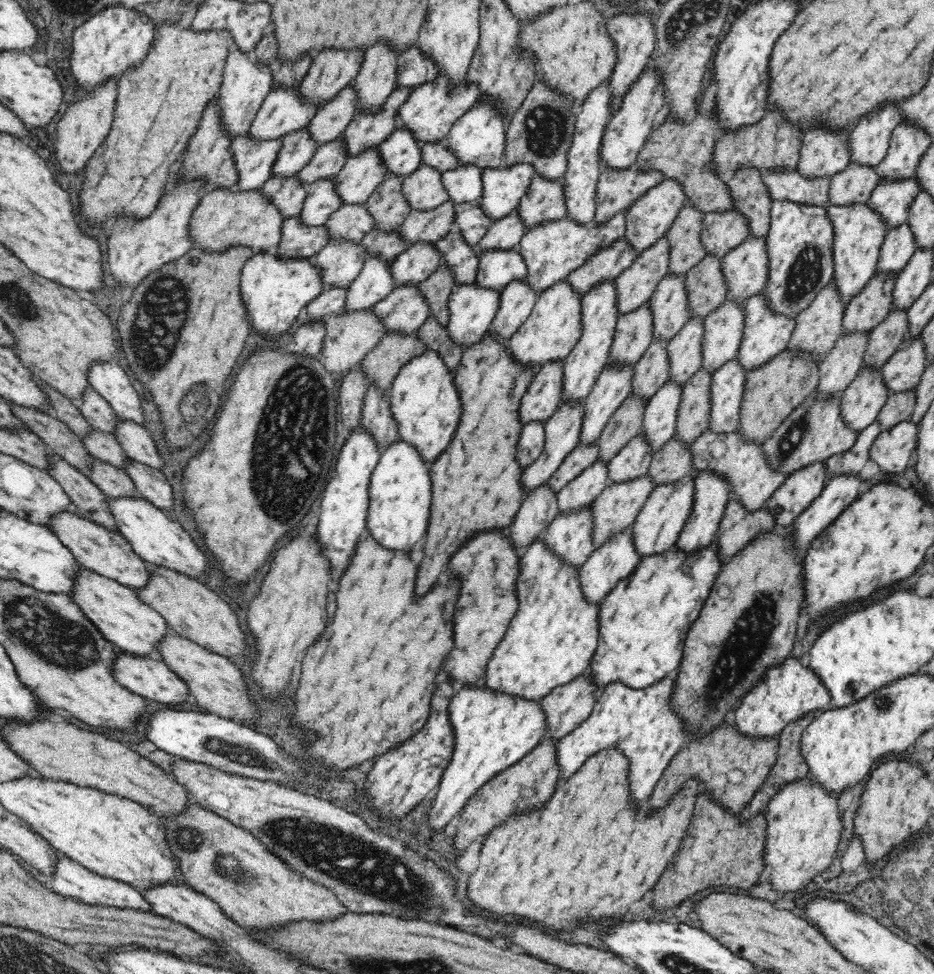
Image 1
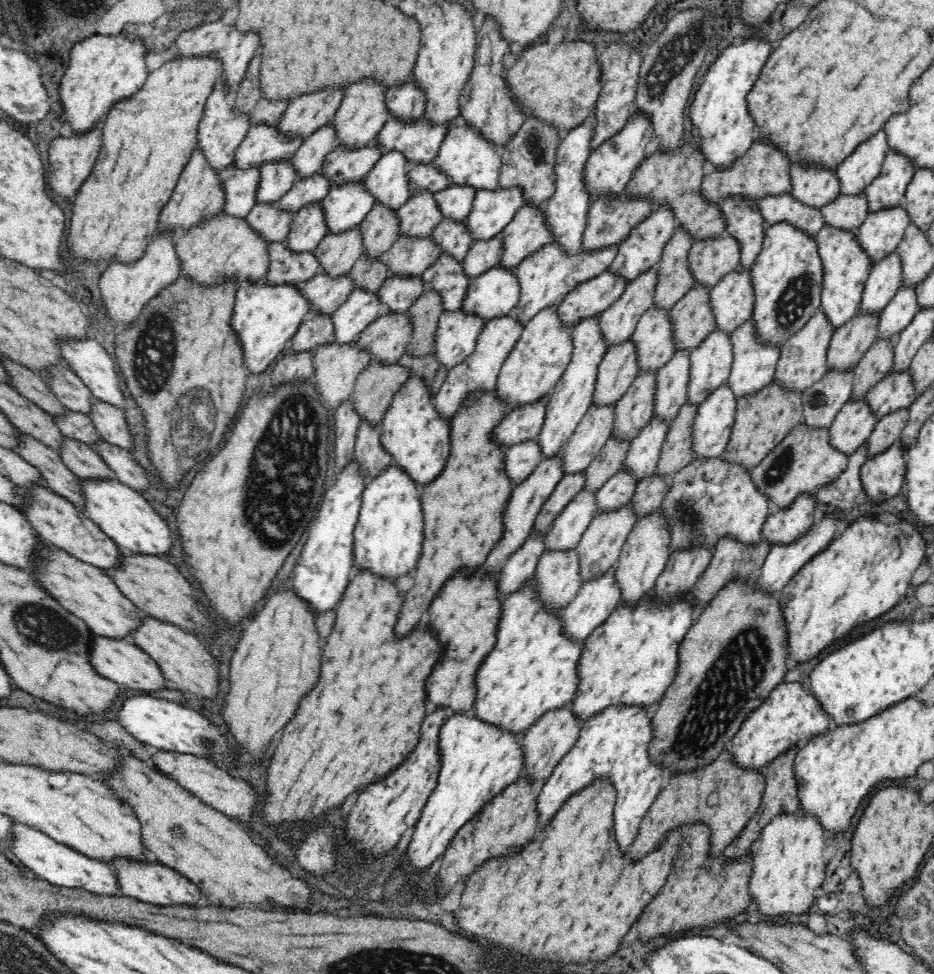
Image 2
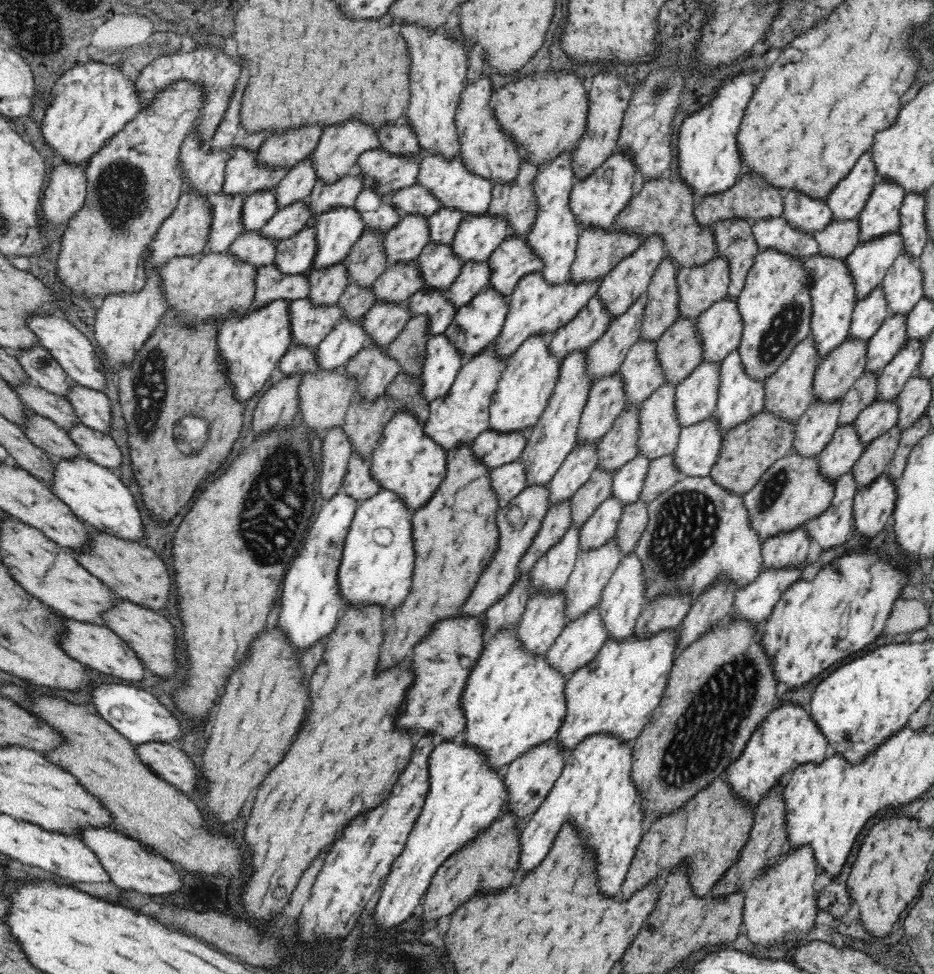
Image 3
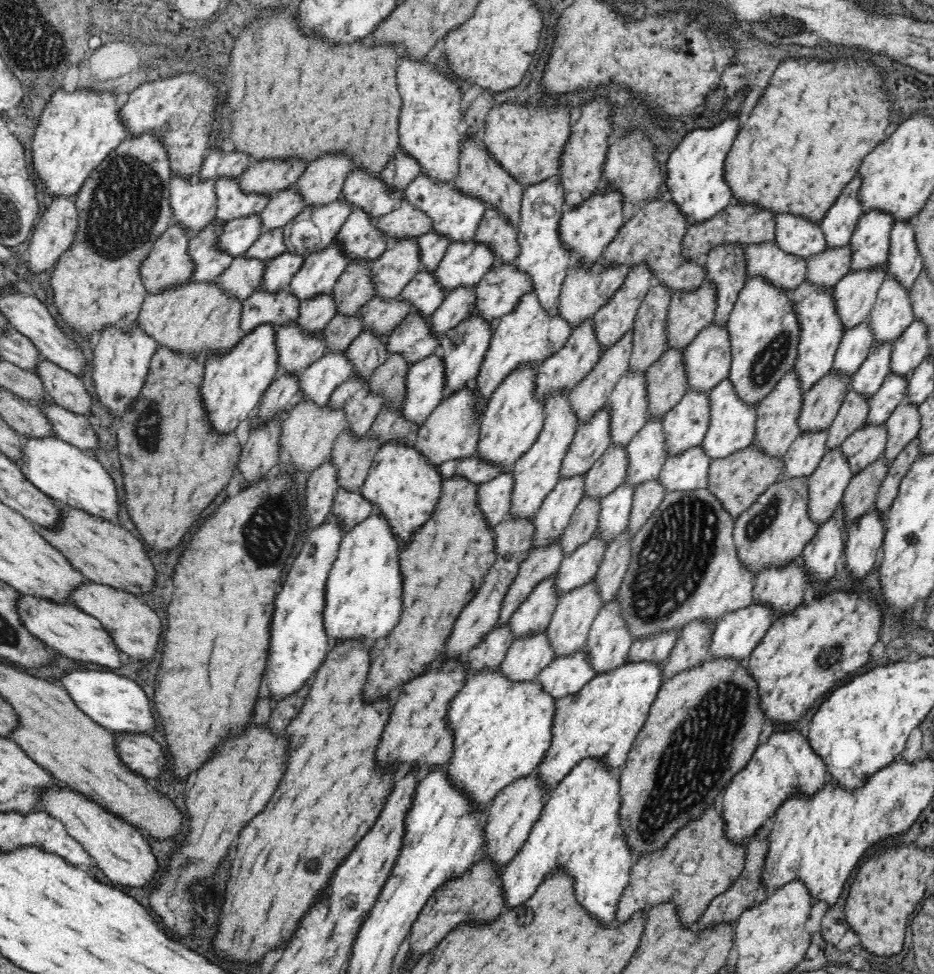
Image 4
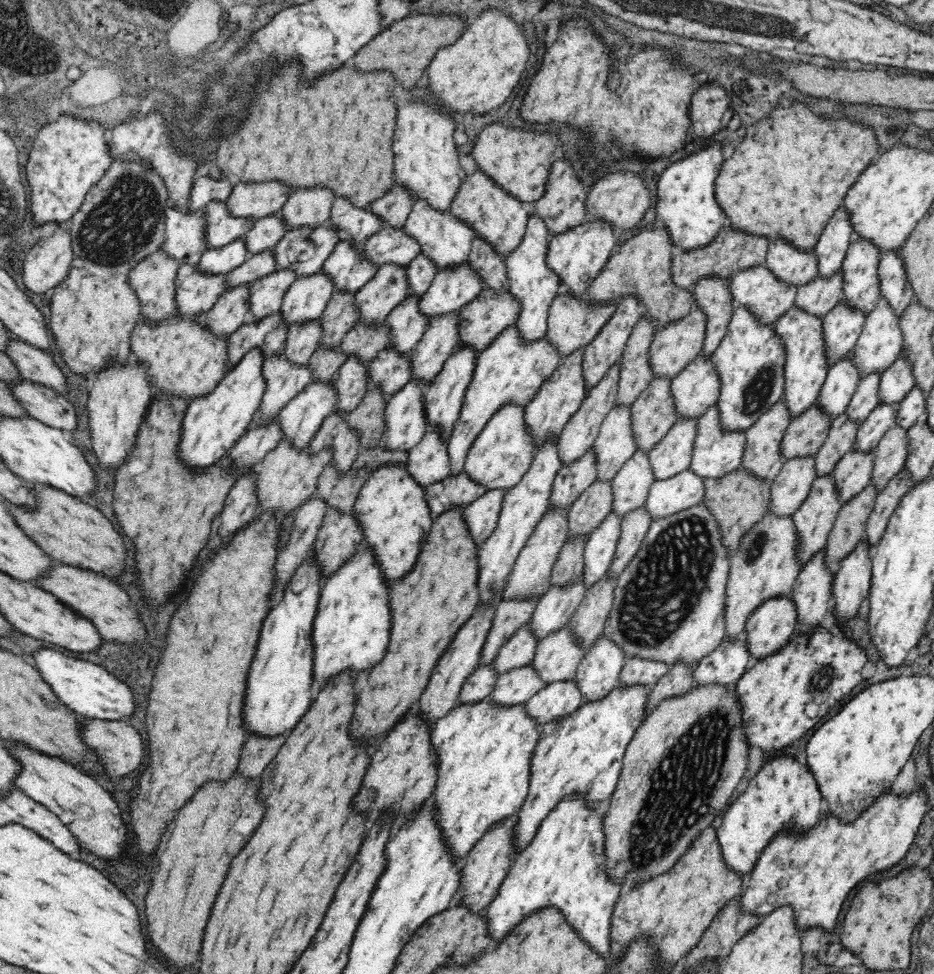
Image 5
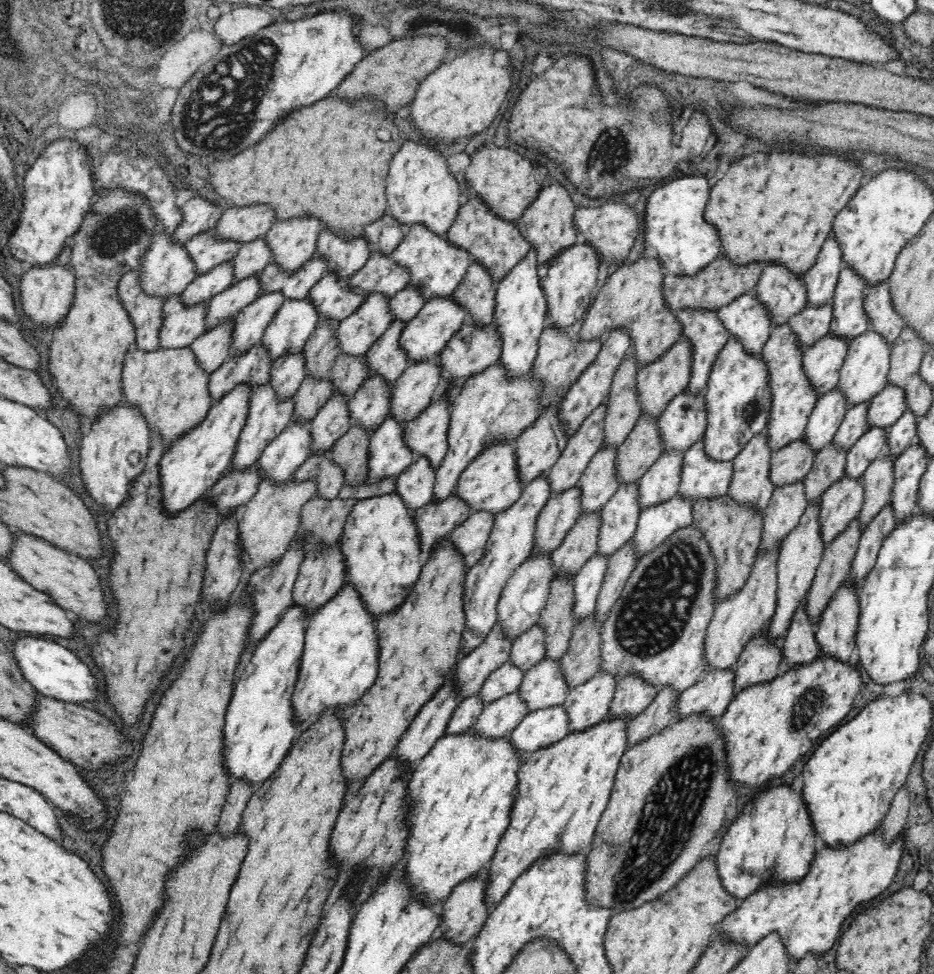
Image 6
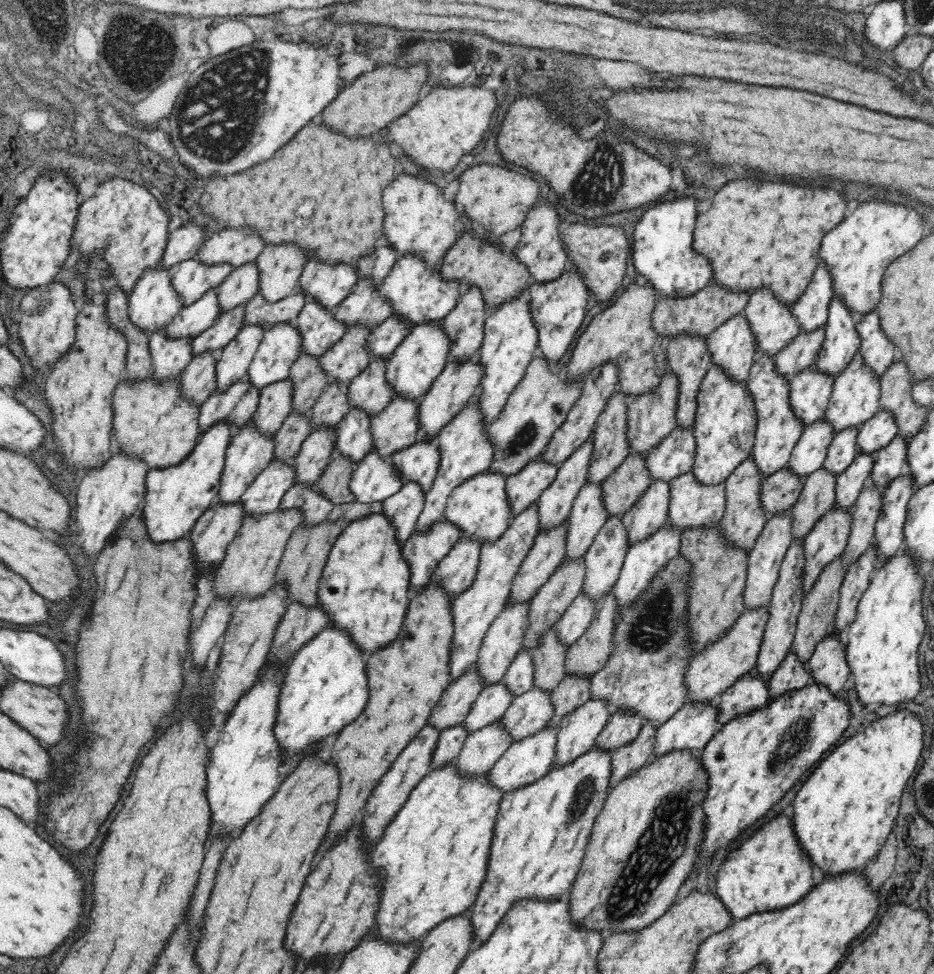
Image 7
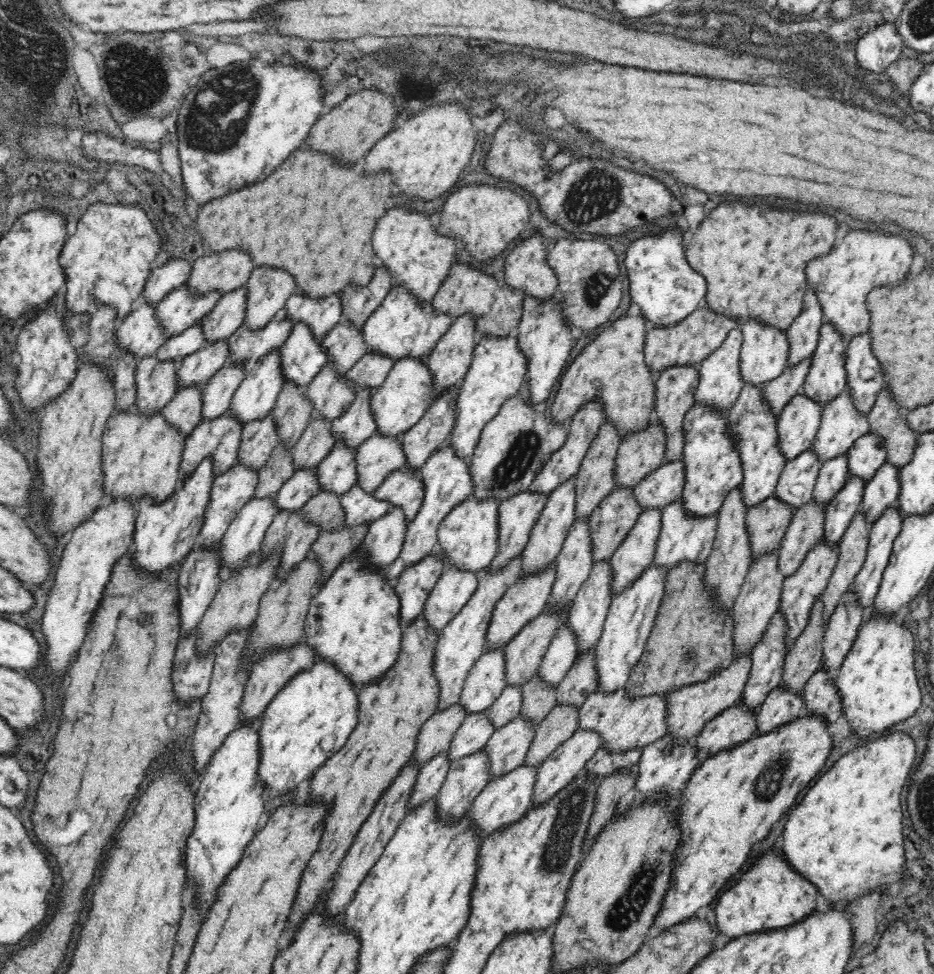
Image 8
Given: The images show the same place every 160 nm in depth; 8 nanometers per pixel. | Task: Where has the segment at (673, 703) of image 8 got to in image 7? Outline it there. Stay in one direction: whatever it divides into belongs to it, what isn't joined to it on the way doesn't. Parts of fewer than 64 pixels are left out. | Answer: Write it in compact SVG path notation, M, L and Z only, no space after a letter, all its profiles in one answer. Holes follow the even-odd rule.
M746 609L718 644L706 648L700 656L689 661L689 667L684 672L686 703L713 704L723 692L728 691L734 683L737 683L737 680L755 671L768 612L769 609L754 609L753 611Z

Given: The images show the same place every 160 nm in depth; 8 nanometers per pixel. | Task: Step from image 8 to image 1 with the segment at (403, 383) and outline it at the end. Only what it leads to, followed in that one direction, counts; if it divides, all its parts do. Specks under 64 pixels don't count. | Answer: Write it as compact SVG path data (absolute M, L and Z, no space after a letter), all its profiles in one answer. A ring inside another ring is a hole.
M528 164L483 172L478 204L484 215L494 222L514 212L534 176L534 168Z

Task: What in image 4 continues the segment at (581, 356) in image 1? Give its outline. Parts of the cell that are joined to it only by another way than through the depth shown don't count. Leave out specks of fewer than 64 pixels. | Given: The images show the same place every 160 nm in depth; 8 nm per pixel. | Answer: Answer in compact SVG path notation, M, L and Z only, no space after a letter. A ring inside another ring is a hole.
M562 393L547 400L544 410L546 418L542 430L530 450L522 455L521 459L517 460L513 468L514 486L508 515L508 518L512 520L533 522L536 513L542 508L544 499L550 494L551 490L554 490L560 479L563 458L570 448L578 427L578 419L576 419L574 411L570 409L568 396L568 393Z

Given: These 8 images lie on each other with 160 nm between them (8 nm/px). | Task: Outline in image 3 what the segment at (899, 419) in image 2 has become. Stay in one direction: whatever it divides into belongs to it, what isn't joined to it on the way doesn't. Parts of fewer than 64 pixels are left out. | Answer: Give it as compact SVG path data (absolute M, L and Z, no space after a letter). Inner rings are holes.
M894 426L880 435L880 438L874 439L863 450L862 456L851 470L854 475L854 483L856 483L856 492L858 489L872 484L880 475L886 474L900 437L898 427Z

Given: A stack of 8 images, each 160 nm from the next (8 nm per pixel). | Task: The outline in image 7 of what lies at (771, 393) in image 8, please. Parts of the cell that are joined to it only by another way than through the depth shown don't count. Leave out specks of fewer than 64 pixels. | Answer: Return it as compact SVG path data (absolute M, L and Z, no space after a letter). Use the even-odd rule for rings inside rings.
M820 327L811 333L800 332L791 343L787 344L773 359L776 373L790 380L799 372L812 366L824 342L825 327Z

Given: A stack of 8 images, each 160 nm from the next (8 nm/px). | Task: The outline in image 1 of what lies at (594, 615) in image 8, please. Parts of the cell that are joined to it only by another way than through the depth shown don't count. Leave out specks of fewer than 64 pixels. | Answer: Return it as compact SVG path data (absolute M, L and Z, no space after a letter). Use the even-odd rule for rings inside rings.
M692 317L666 346L670 363L668 381L678 385L680 389L683 389L702 367L702 332L702 319Z

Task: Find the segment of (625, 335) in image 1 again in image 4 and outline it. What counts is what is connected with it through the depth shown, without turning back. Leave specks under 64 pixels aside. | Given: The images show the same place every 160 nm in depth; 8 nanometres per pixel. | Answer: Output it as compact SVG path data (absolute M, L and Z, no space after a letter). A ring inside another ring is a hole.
M608 406L589 418L589 423L577 427L573 441L562 461L560 479L586 476L591 466L611 445Z

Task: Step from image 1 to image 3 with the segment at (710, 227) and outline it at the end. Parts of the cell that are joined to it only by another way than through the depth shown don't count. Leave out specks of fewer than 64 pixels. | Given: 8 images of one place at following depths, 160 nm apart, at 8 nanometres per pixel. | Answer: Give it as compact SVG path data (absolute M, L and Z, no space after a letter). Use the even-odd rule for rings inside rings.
M715 256L699 267L678 268L678 318L694 323L713 304L725 299L729 280L730 269L722 257Z

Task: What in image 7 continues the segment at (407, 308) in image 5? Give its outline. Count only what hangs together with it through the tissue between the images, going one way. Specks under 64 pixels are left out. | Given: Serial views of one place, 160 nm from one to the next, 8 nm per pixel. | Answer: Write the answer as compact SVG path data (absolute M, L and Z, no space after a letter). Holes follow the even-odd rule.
M372 360L363 373L351 380L347 389L350 409L364 411L370 419L382 412L393 399L392 389L386 385L386 362Z

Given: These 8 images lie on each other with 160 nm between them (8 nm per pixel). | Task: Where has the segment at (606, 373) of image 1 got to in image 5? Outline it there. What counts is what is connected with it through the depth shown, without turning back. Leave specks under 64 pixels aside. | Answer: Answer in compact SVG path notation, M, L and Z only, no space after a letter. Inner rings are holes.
M546 512L540 520L534 534L522 548L520 555L513 564L512 573L507 578L507 584L500 592L500 600L504 601L536 601L538 602L551 588L552 567L565 546L568 532L569 512Z

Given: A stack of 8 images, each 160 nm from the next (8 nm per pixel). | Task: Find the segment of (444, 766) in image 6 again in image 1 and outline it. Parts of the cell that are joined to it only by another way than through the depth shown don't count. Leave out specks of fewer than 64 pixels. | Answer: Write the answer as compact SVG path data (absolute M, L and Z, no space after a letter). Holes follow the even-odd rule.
M544 541L524 552L514 589L518 610L488 661L482 681L492 693L540 702L554 688L588 673L598 643L599 606L586 606L577 570L551 554Z

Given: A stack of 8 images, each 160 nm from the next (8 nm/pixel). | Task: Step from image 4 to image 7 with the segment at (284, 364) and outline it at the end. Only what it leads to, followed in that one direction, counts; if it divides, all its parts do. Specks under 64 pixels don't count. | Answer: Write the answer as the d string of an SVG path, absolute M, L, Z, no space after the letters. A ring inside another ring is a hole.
M252 422L248 423L245 427L242 427L238 432L234 432L224 456L224 468L222 470L222 476L220 476L220 488L218 488L218 494L213 505L227 505L240 502L241 496L245 493L245 490L271 463L272 458L274 458L274 445L272 444L274 444L273 438L264 439L264 437L256 431L256 425Z

